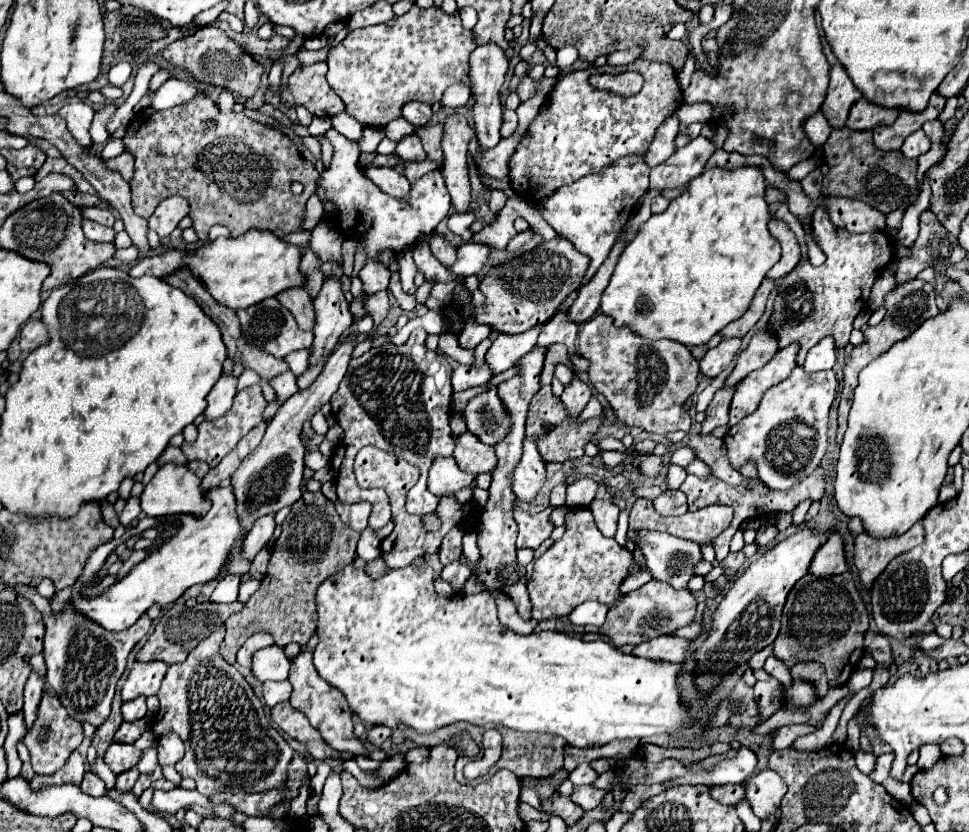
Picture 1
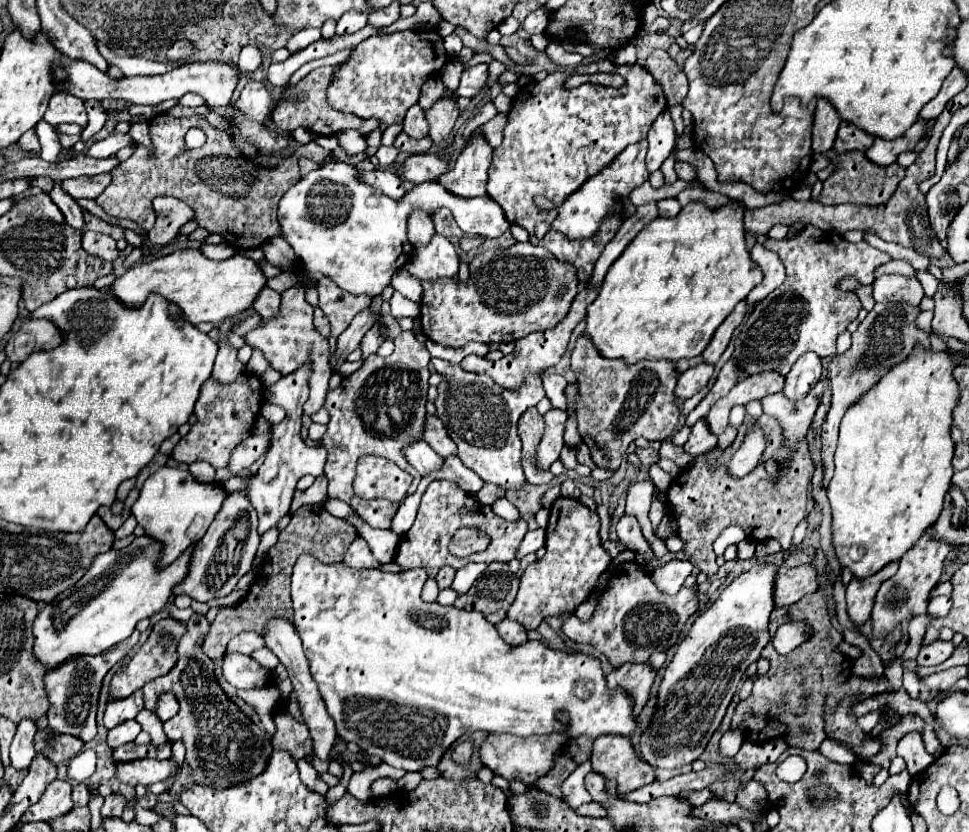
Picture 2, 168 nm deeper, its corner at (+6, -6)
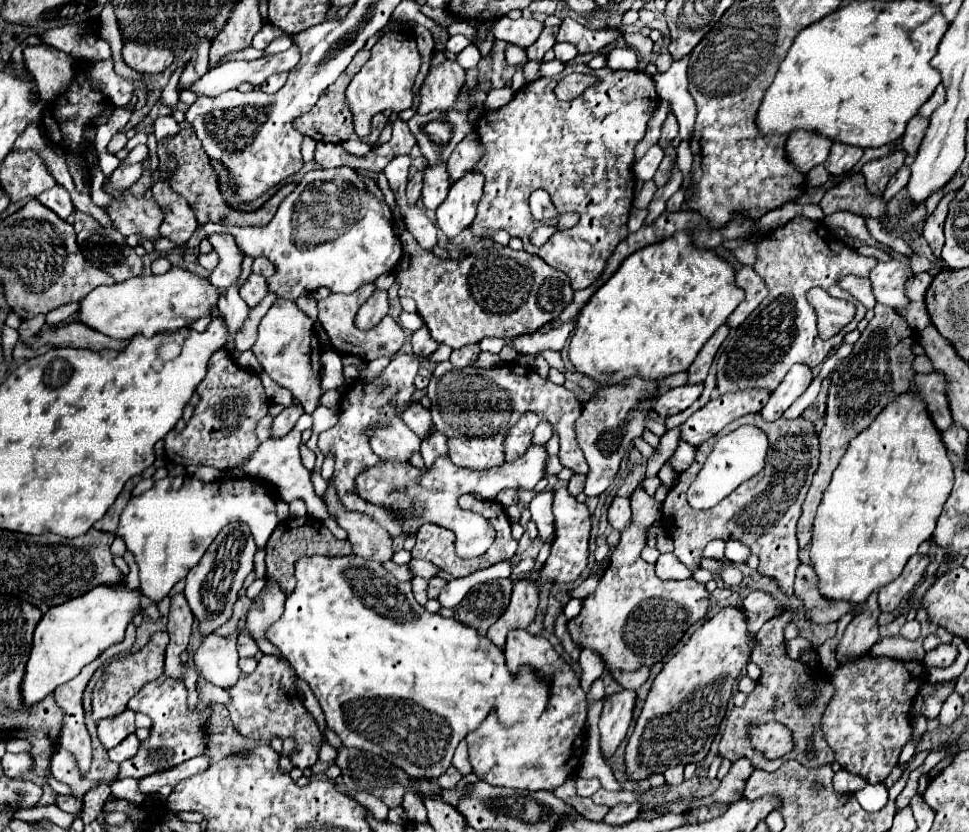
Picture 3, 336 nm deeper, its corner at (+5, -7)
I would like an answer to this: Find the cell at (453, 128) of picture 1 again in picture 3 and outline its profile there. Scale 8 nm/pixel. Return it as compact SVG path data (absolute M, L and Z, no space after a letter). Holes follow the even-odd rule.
M455 61L431 67L425 85L421 89L419 113L453 109L463 85L465 85L465 69L459 67Z

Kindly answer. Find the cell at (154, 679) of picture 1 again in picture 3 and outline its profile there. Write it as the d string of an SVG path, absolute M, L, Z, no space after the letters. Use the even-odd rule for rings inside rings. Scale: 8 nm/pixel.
M125 709L123 713L119 713L115 717L101 719L97 729L99 729L99 739L101 739L103 747L111 749L117 743L121 743L129 733L135 731L135 711Z

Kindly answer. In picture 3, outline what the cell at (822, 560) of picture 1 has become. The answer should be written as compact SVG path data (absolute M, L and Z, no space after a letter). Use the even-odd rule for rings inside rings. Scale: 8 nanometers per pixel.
M751 591L745 601L741 603L747 619L749 619L749 633L755 635L765 621L769 621L771 617L775 617L777 613L783 611L783 607L779 605L779 601L765 591Z

